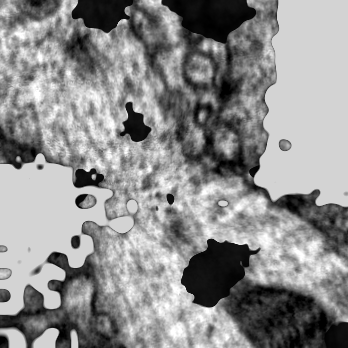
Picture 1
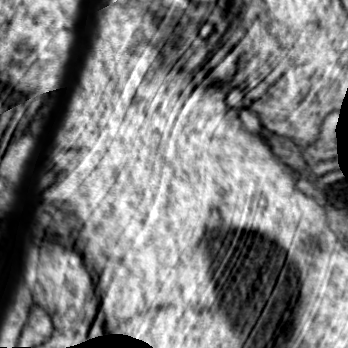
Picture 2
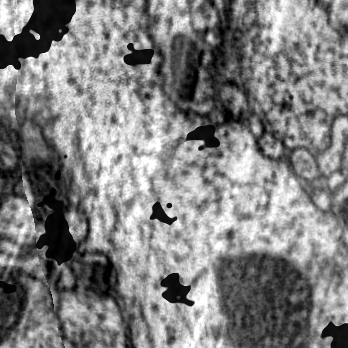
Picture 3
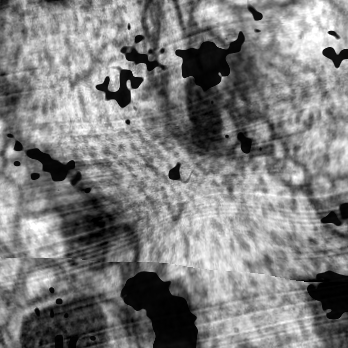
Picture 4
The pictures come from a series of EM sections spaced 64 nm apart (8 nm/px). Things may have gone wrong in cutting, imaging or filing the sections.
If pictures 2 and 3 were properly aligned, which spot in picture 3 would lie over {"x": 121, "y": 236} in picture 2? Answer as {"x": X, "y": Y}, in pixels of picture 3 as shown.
{"x": 142, "y": 274}

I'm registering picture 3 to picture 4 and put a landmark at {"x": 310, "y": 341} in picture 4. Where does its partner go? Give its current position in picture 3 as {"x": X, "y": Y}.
{"x": 215, "y": 320}

